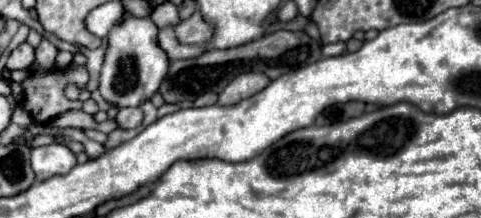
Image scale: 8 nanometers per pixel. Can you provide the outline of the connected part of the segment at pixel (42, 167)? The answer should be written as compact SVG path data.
M63 144L37 146L31 150L31 166L37 180L47 180L57 174L67 174L77 164L75 154Z

